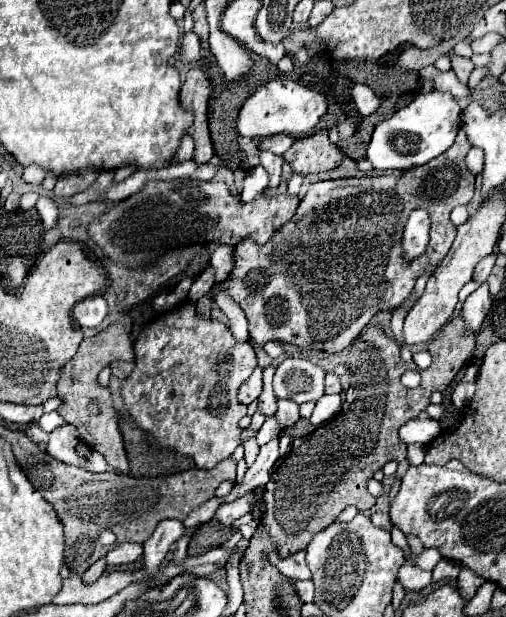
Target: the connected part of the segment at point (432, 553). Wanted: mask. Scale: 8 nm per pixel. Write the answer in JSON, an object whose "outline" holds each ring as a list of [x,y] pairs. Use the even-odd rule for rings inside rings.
{"outline":[[[435,548],[423,550],[423,554],[417,558],[417,566],[421,566],[423,570],[433,570],[435,564],[439,562],[439,558],[441,558],[441,554]]]}

